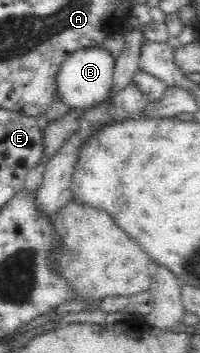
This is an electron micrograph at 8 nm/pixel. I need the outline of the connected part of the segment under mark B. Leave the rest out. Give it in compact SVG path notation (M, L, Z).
M89 46L70 53L59 65L57 75L55 75L58 99L69 109L88 109L107 101L108 93L113 87L114 63L115 58L109 50L101 46Z

